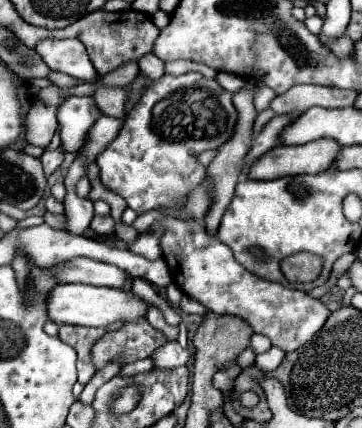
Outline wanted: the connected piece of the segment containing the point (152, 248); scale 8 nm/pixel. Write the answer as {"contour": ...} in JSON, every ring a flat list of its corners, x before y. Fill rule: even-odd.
{"contour":[[155,225,149,233,141,233,133,245,129,245,129,251,143,255,149,261,155,261,161,257,161,247,159,247,159,235,161,227]]}

